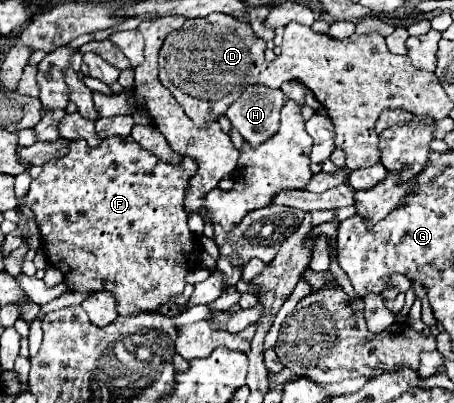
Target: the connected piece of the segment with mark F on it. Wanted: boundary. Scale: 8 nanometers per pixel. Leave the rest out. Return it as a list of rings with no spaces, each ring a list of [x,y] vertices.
[[[113,136],[113,138],[105,138],[97,148],[89,148],[89,144],[85,144],[85,140],[71,140],[67,144],[69,152],[61,158],[53,158],[49,162],[45,162],[41,174],[31,182],[29,186],[29,194],[25,196],[25,204],[33,210],[35,218],[37,218],[37,224],[39,224],[39,232],[41,232],[41,242],[43,242],[43,248],[45,248],[45,254],[47,254],[47,260],[51,266],[59,268],[65,276],[65,282],[69,284],[71,290],[77,290],[77,292],[93,292],[93,290],[107,290],[115,296],[117,300],[117,312],[121,316],[135,316],[139,312],[155,312],[159,304],[165,304],[171,300],[173,294],[179,294],[183,292],[185,288],[185,276],[189,270],[195,268],[195,263],[200,257],[195,256],[199,248],[199,240],[194,236],[191,237],[193,246],[190,243],[190,238],[187,236],[189,229],[187,228],[187,215],[184,210],[183,200],[186,193],[187,182],[189,178],[193,178],[197,174],[197,164],[193,158],[189,156],[183,156],[183,162],[181,164],[169,164],[169,162],[163,162],[161,158],[157,158],[153,152],[141,148],[131,136],[123,138],[123,136]]]

